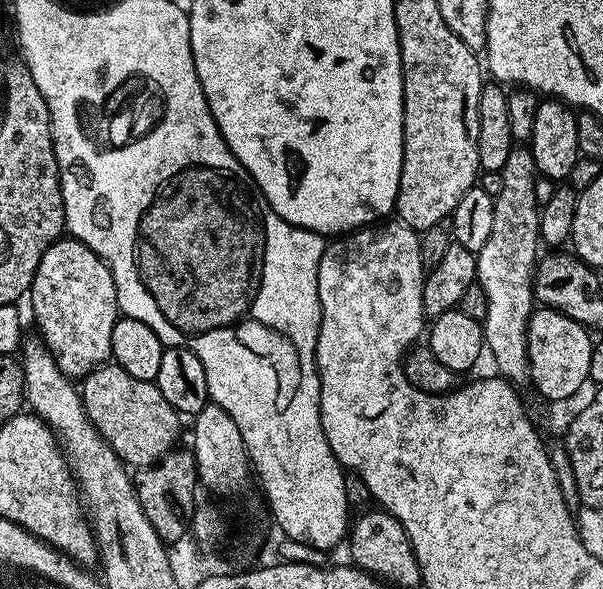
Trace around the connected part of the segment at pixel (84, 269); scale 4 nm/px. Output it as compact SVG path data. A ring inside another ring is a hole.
M72 238L55 241L35 270L27 300L33 303L40 339L65 376L84 378L112 357L111 330L119 319L115 278L95 250Z

